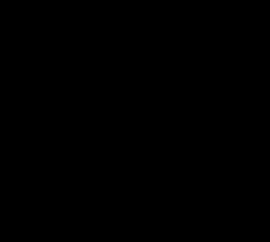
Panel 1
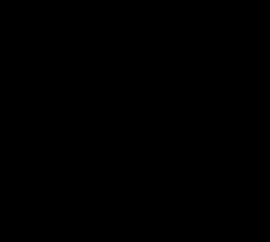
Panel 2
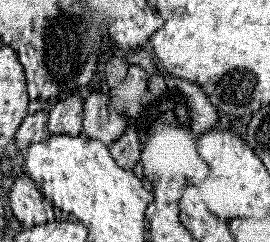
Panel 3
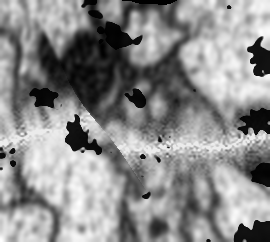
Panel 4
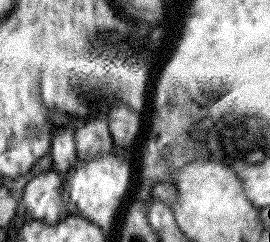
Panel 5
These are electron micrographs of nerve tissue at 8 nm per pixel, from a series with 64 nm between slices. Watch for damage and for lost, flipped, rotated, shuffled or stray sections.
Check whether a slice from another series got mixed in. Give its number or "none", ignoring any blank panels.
none

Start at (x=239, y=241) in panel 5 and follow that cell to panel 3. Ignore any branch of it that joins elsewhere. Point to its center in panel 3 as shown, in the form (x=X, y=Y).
(x=240, y=187)

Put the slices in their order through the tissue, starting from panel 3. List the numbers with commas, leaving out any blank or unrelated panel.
3, 4, 5

